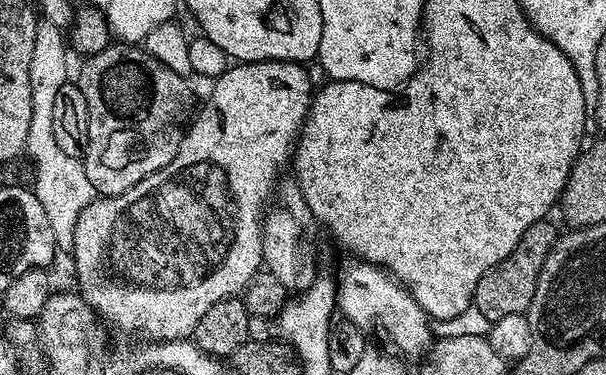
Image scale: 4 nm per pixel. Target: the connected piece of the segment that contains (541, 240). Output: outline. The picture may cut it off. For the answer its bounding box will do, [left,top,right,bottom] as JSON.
[472,220,559,323]

